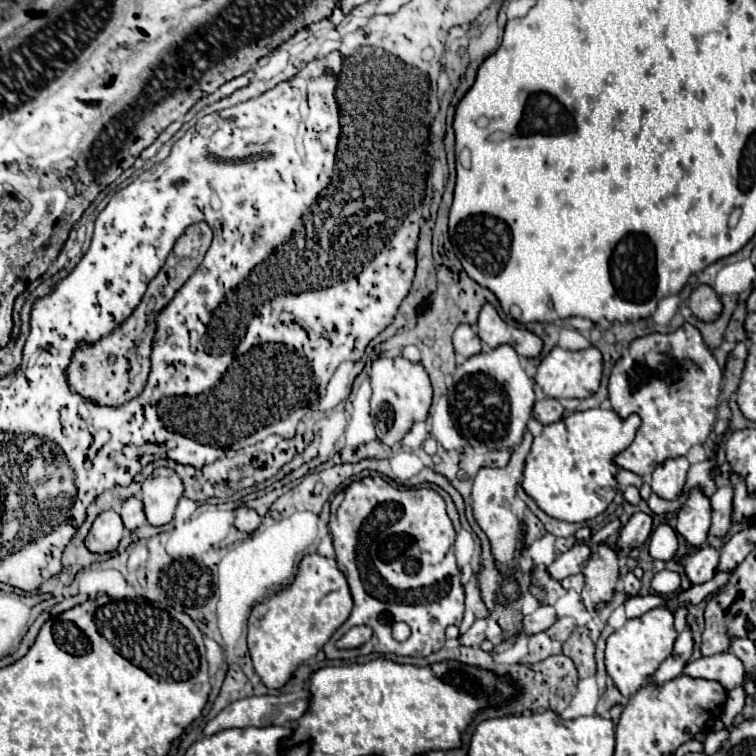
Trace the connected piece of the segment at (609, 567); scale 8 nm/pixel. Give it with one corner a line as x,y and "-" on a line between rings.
598,544
592,548
584,568
584,578
586,586
580,596
586,610
596,610
612,600
618,580
618,556
612,546

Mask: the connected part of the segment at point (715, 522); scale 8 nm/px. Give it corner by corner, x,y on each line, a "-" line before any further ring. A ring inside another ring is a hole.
720,484
718,490
710,496
710,506
712,506
710,534
718,536
718,538
726,536
730,526
734,524
734,520
732,520
732,498
734,498
734,488
730,484

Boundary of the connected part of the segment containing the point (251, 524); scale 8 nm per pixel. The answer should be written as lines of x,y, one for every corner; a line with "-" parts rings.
240,506
240,508
236,510
236,528
238,528
240,532
250,534
250,532
254,532
254,530
260,526
260,522
262,522
262,518
258,516
256,510
246,508
246,506

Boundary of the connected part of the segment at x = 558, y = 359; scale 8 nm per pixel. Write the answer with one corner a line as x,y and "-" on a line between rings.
560,346
552,348
552,352
542,358
540,366
538,366
538,374
534,376
536,384
544,390
546,396
550,398
588,398
592,394
596,394
598,386
600,386
600,378
602,378
602,354
596,348
586,348
580,352
570,352
564,350

